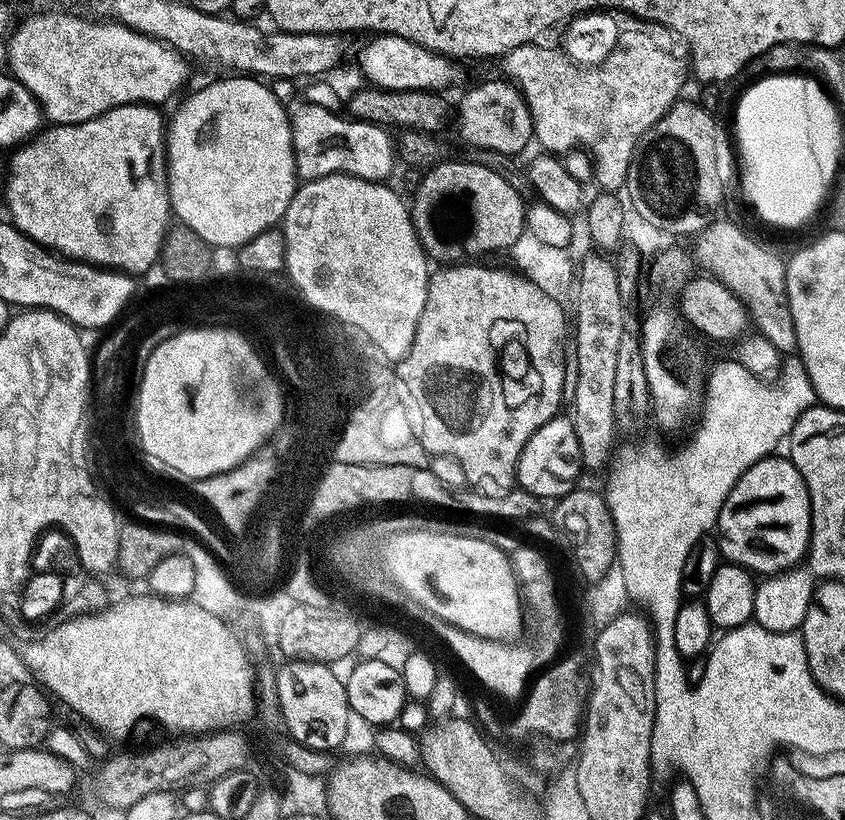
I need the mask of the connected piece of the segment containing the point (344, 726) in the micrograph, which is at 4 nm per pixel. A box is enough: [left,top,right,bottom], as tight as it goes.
[277,659,350,753]

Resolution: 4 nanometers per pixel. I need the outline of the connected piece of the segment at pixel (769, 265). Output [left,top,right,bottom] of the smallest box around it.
[695,219,796,354]

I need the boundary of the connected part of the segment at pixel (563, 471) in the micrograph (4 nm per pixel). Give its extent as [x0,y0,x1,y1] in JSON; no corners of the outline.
[516,414,582,498]

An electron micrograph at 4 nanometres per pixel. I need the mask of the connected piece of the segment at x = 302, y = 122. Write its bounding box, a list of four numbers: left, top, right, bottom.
[290,103,398,182]

